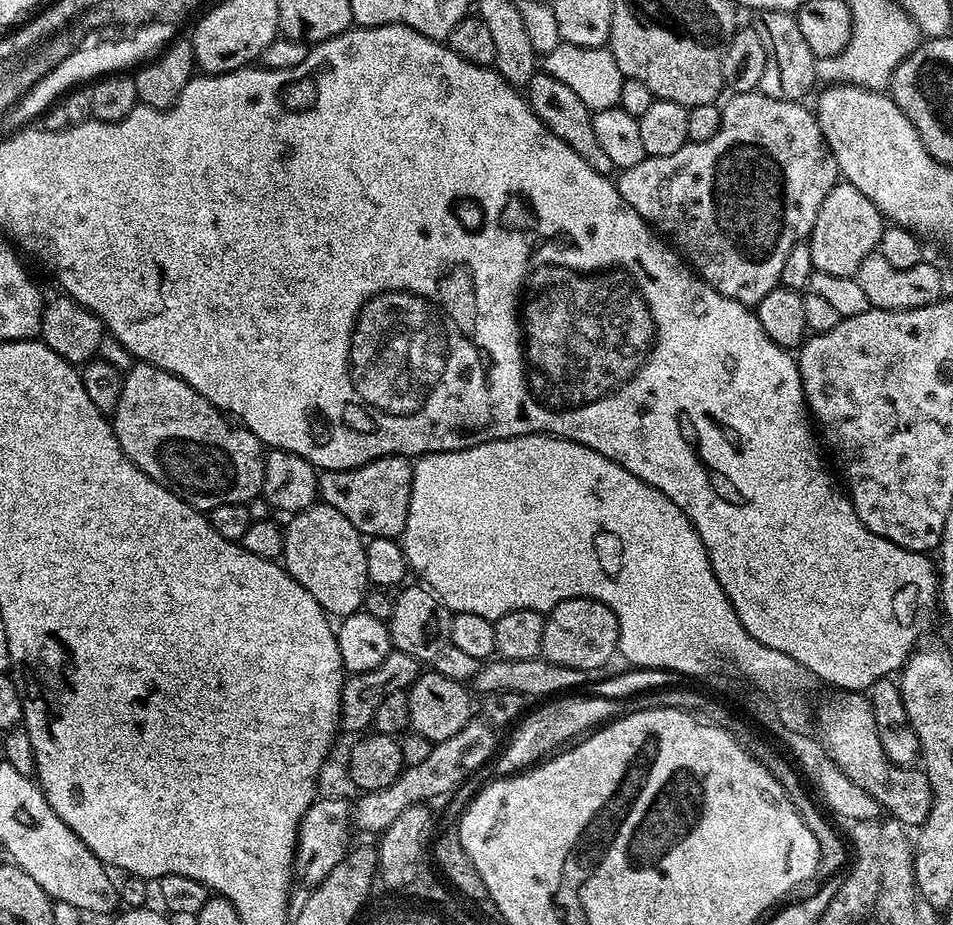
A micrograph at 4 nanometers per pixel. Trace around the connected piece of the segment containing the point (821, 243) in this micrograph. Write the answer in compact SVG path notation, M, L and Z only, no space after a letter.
M837 182L830 194L826 194L826 202L822 202L818 218L814 218L812 234L806 241L815 271L855 276L858 266L862 266L862 258L879 249L885 227L884 217L862 190L847 182Z

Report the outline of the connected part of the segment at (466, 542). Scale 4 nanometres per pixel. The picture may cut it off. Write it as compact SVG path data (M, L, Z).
M547 434L515 436L509 440L482 442L478 446L463 448L457 452L429 452L427 456L419 457L412 466L410 510L406 514L402 547L409 569L420 575L419 583L434 593L441 604L453 614L482 614L482 618L494 622L502 618L502 614L527 608L547 614L554 606L558 606L558 602L566 602L570 598L594 598L610 606L610 610L614 610L614 618L618 618L619 655L624 655L629 660L629 665L637 668L659 668L674 674L686 662L686 657L693 649L710 646L722 646L732 656L754 656L762 650L762 642L753 638L746 626L738 622L738 614L734 614L734 606L730 598L726 598L710 566L706 546L702 546L702 538L698 538L696 527L689 522L686 514L682 514L682 510L674 506L674 502L670 502L670 498L662 494L662 490L654 490L654 486L642 482L642 478L634 478L634 474L618 466L618 462L610 462L610 458L590 450L585 444L576 444L573 440L561 440L558 436Z

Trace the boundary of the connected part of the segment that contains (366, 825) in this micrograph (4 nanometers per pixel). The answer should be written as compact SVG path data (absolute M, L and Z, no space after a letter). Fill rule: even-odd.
M473 718L466 726L462 726L462 730L458 730L458 734L454 734L454 738L433 743L426 762L407 765L393 784L377 792L365 792L359 797L360 801L355 801L352 810L355 827L359 831L361 828L364 832L384 833L407 807L423 805L454 791L471 772L478 771L488 759L493 759L497 751L495 735L497 733L491 724L483 719Z

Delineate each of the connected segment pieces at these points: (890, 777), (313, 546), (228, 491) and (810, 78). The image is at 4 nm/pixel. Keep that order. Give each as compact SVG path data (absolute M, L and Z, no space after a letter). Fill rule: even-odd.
M858 692L836 694L832 705L824 712L824 721L821 722L820 728L824 731L822 740L829 758L846 778L850 778L850 781L860 786L866 794L876 799L891 819L900 821L904 826L923 824L932 805L930 782L926 782L926 775L921 770L897 767L888 760L879 741L878 726L875 725L868 698Z
M323 502L312 504L306 510L295 513L289 524L283 525L284 554L282 563L287 572L306 586L314 597L314 602L332 618L343 618L361 611L364 595L369 592L366 574L366 540L359 530L350 526L343 514L338 514L334 506Z
M143 362L133 363L132 369L124 373L122 398L118 398L118 406L111 413L110 423L120 449L149 478L172 489L175 496L182 498L190 506L210 510L223 504L247 504L262 493L266 455L264 443L249 428L233 422L221 409L202 398L198 390L164 368Z
M766 10L757 15L754 27L766 46L766 70L758 91L782 102L803 101L804 95L818 84L818 58L810 50L802 30L798 30L795 15L782 10Z

